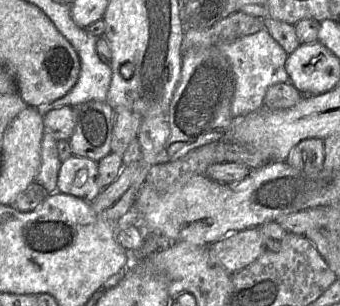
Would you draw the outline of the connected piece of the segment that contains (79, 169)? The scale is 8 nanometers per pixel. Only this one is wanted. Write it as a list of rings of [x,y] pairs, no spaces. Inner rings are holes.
[[[71,156],[61,163],[57,192],[91,202],[99,193],[97,162]]]

